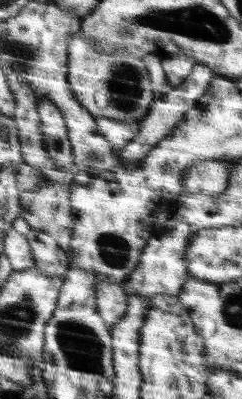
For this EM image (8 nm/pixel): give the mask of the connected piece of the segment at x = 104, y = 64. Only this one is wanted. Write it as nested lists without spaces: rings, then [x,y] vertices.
[[[81,30],[69,33],[68,76],[74,95],[95,117],[109,117],[125,122],[144,118],[153,100],[150,74],[141,58],[131,54],[103,54],[97,52]]]

